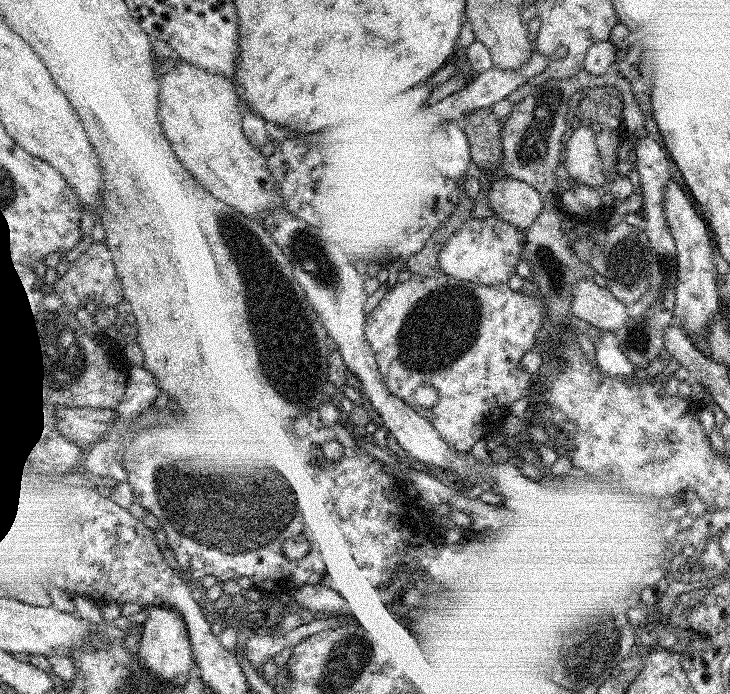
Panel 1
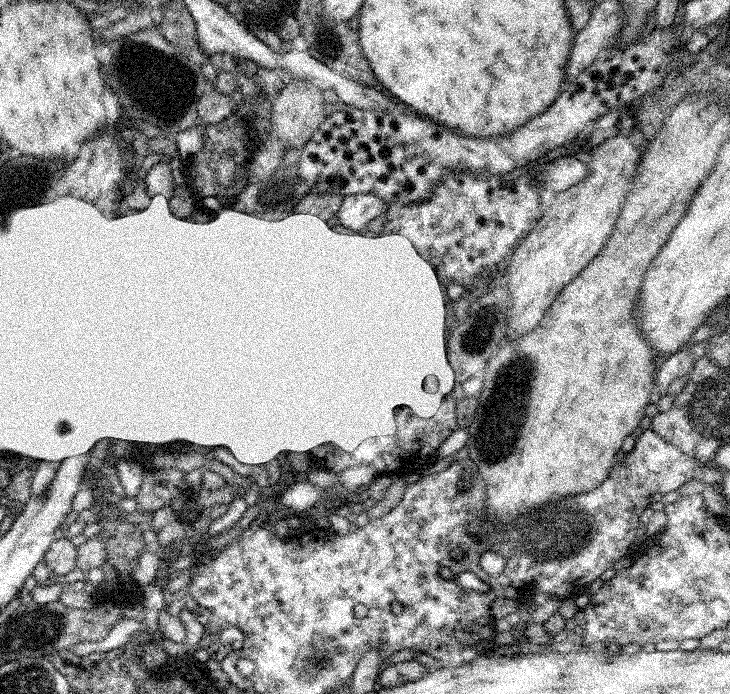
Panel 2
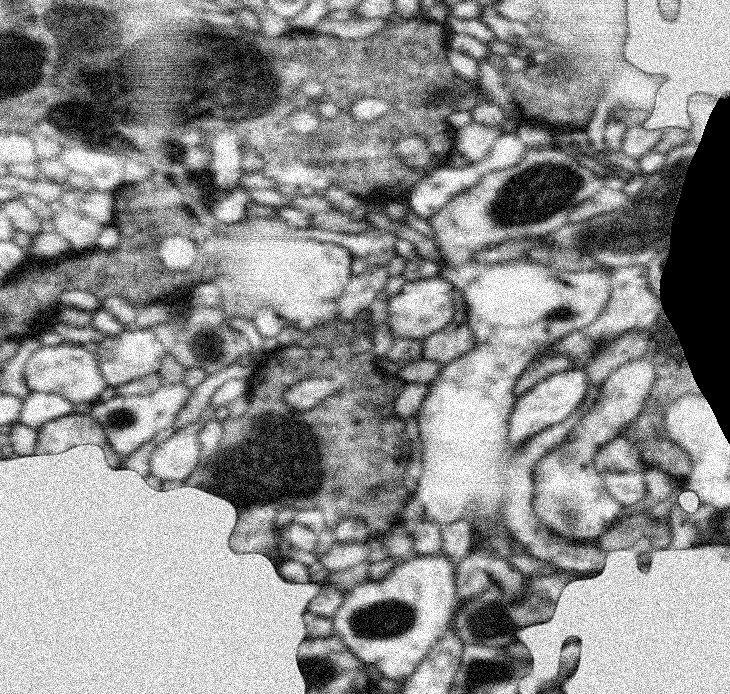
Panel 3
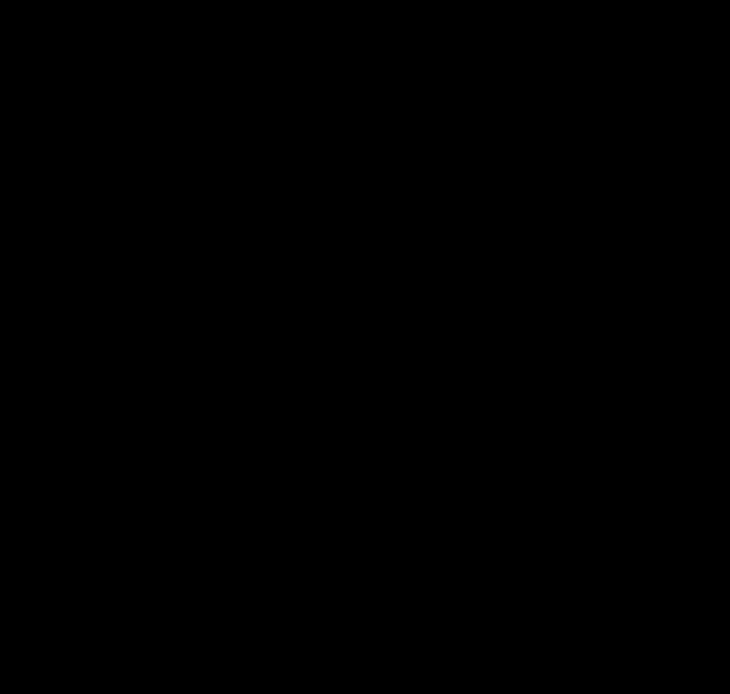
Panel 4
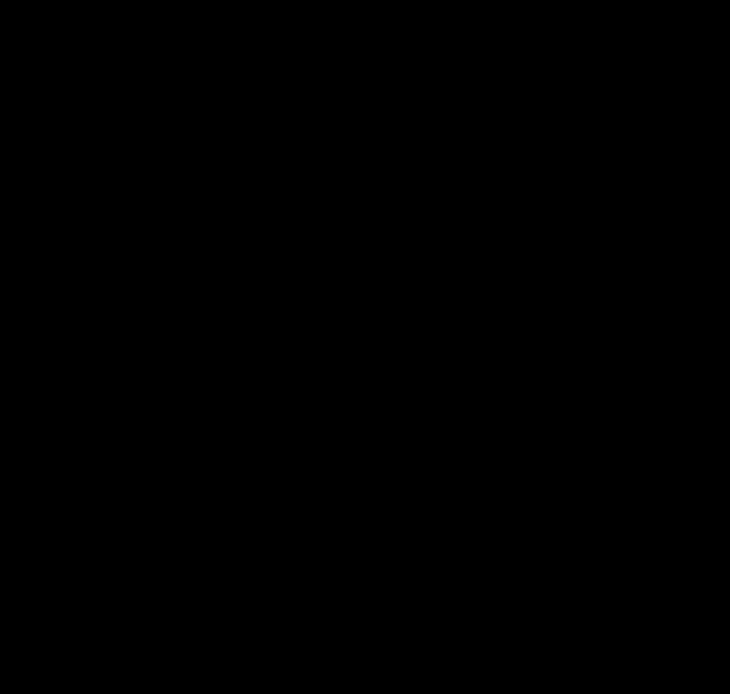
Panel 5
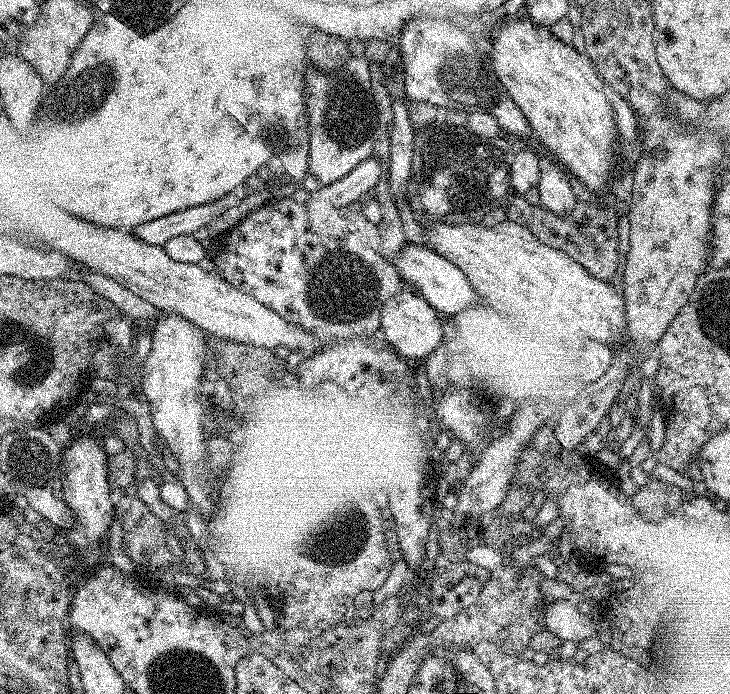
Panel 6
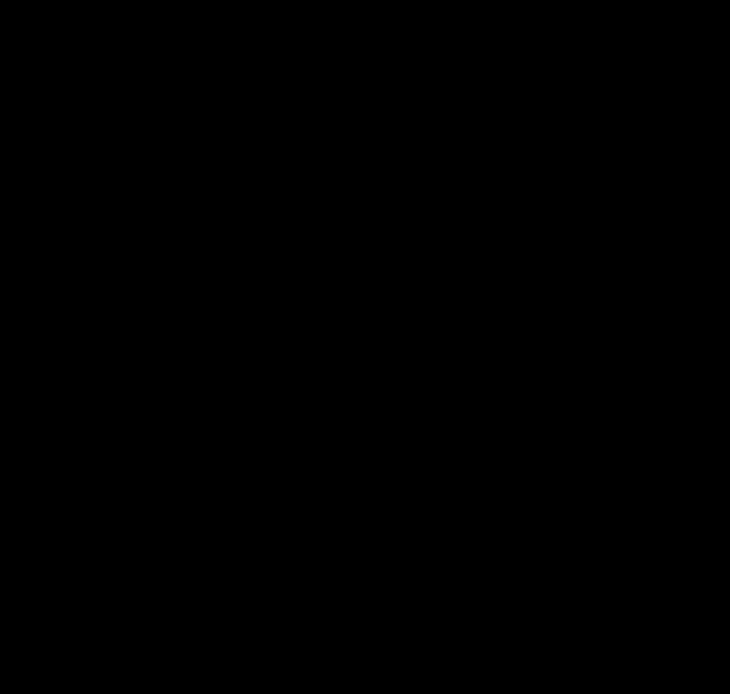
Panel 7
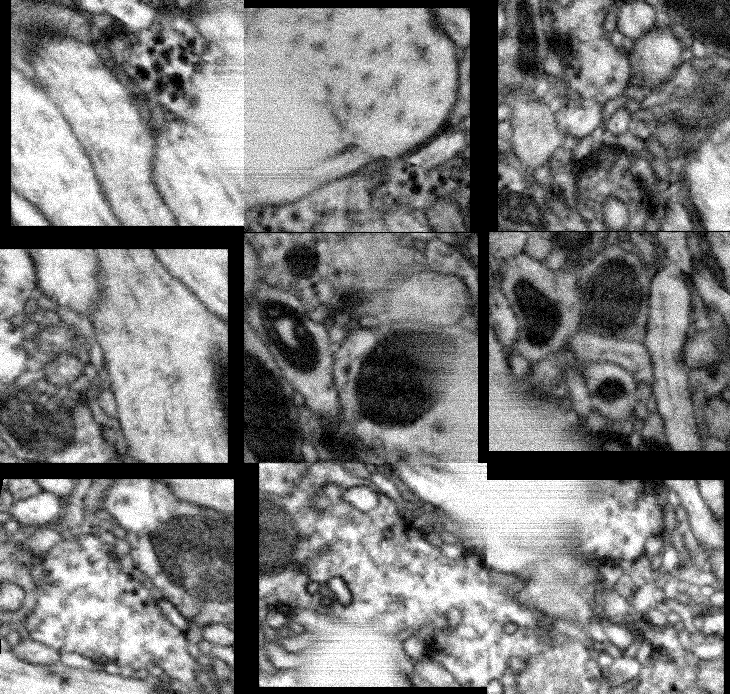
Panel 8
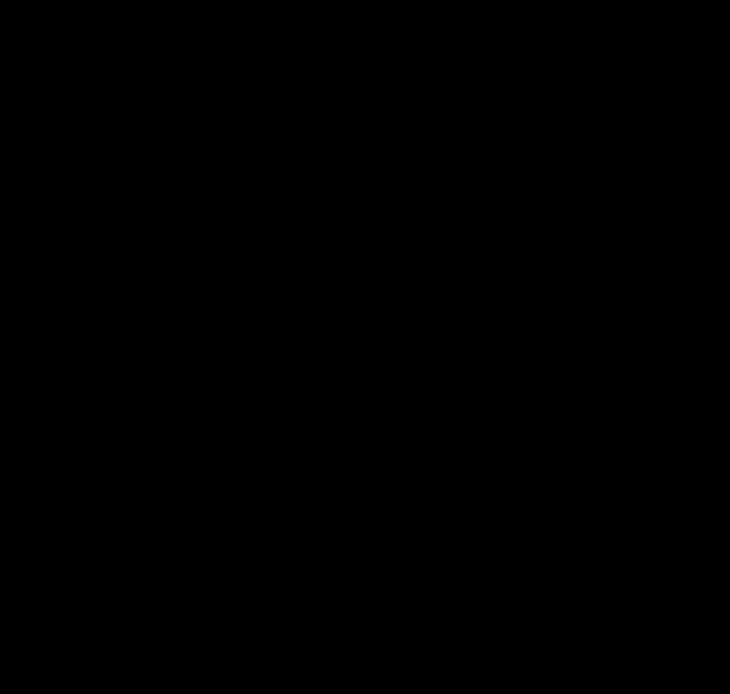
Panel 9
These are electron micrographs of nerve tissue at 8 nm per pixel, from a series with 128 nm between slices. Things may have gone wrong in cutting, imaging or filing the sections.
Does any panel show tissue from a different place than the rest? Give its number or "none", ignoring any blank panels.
3

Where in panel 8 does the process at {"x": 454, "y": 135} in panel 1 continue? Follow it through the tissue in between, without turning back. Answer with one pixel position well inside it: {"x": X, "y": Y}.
{"x": 410, "y": 227}

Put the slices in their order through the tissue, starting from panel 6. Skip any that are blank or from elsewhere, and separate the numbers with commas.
6, 1, 8, 2

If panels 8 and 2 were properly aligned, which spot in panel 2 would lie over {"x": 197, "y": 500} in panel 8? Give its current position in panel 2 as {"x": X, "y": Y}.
{"x": 576, "y": 475}

